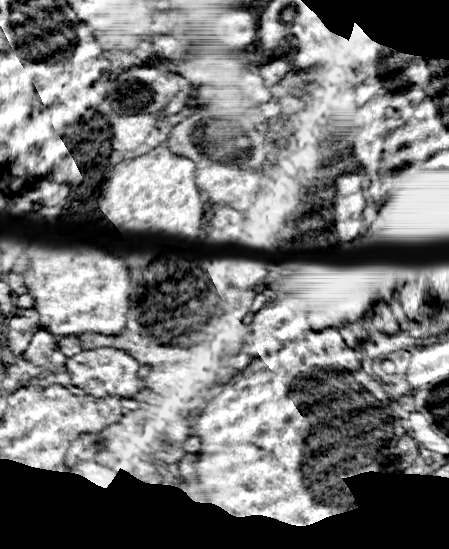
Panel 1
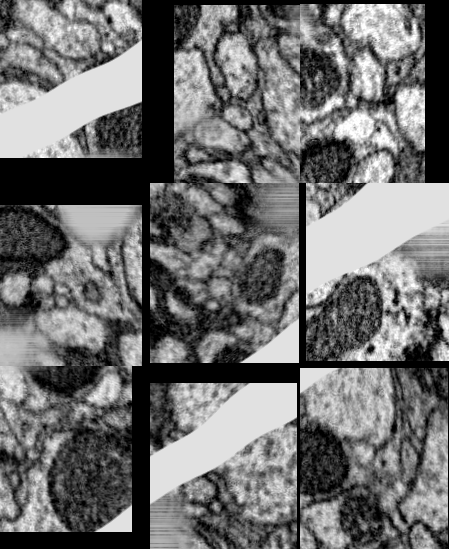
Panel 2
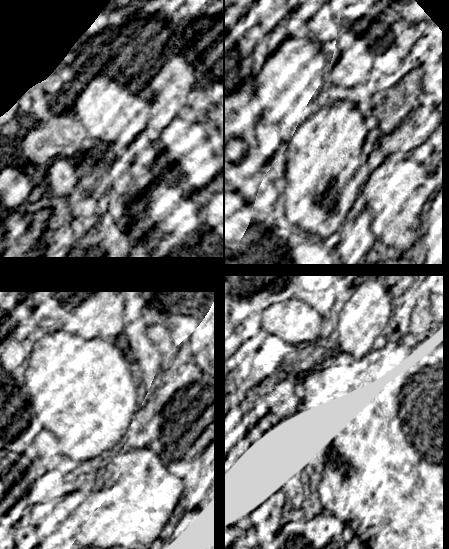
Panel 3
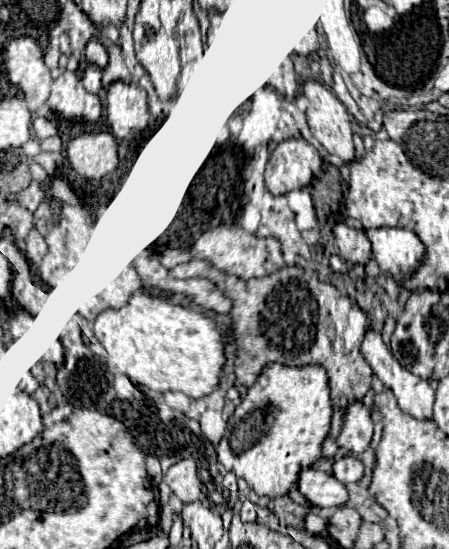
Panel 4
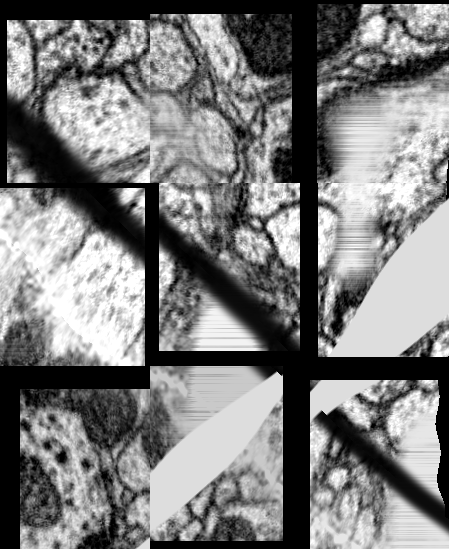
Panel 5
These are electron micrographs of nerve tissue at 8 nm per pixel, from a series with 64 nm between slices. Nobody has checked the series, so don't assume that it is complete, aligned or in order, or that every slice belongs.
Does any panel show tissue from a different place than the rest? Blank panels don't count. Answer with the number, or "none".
none

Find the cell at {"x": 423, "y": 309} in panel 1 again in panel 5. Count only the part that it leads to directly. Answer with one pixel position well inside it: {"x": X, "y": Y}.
{"x": 161, "y": 62}

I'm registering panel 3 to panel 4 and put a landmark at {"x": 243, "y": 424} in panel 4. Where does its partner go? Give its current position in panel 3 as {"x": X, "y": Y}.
{"x": 79, "y": 503}

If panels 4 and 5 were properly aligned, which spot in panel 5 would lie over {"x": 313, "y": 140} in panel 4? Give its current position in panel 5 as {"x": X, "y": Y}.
{"x": 202, "y": 166}

